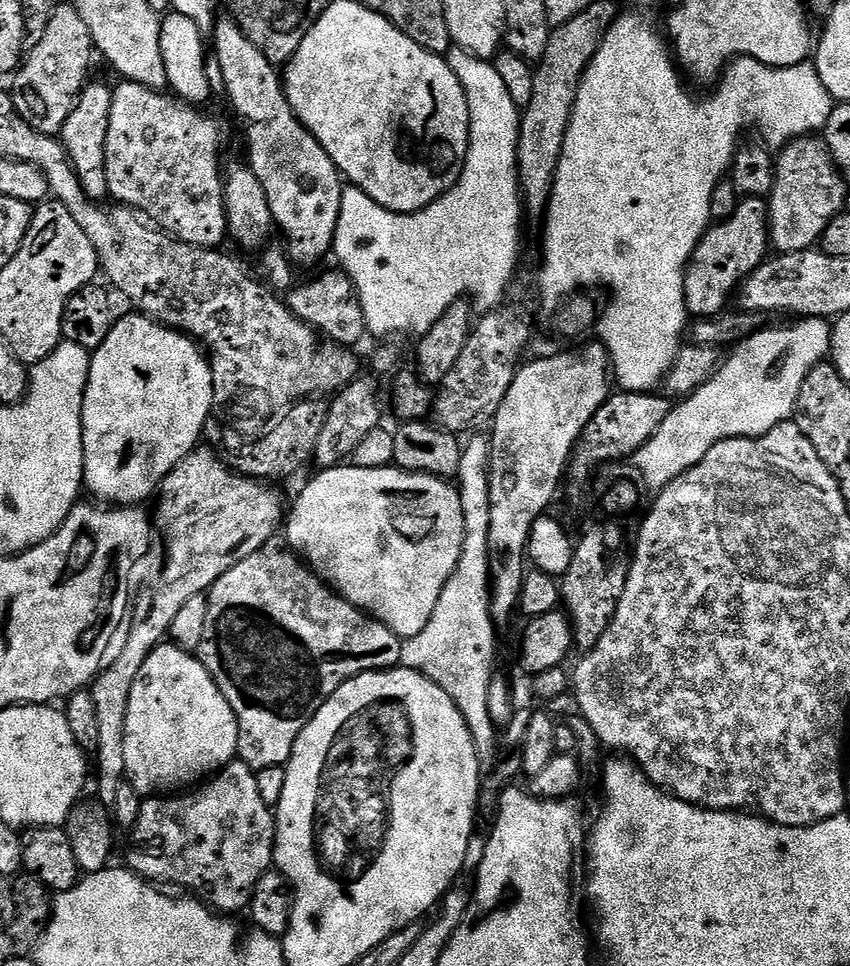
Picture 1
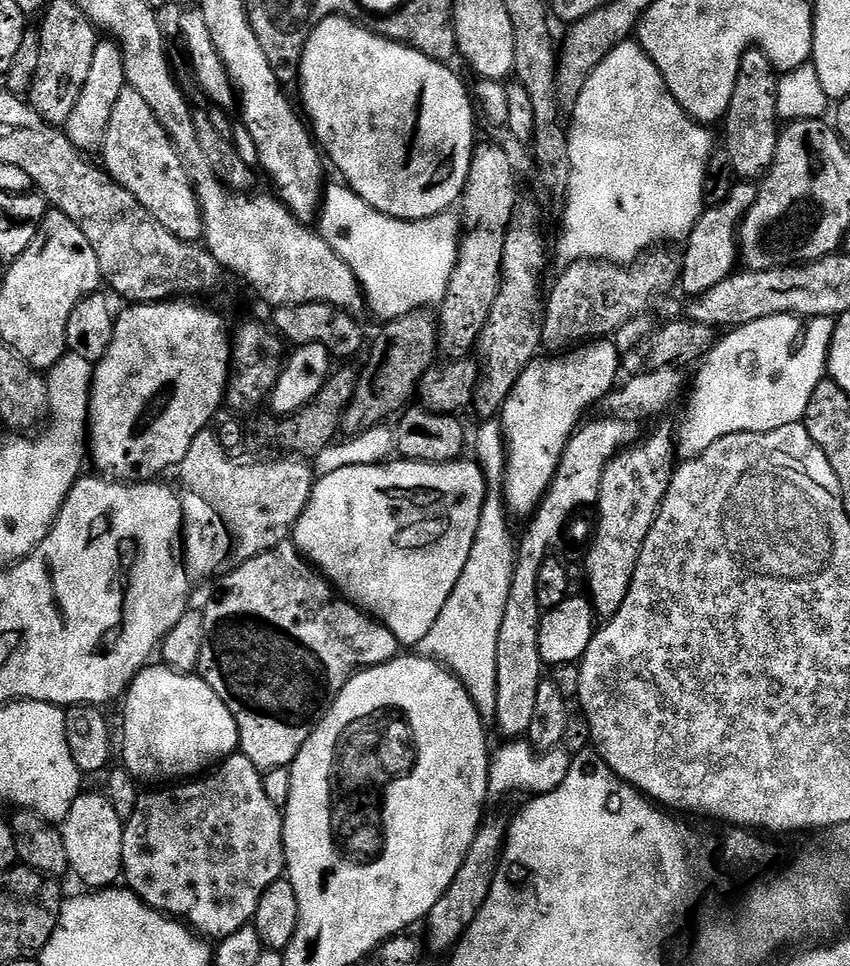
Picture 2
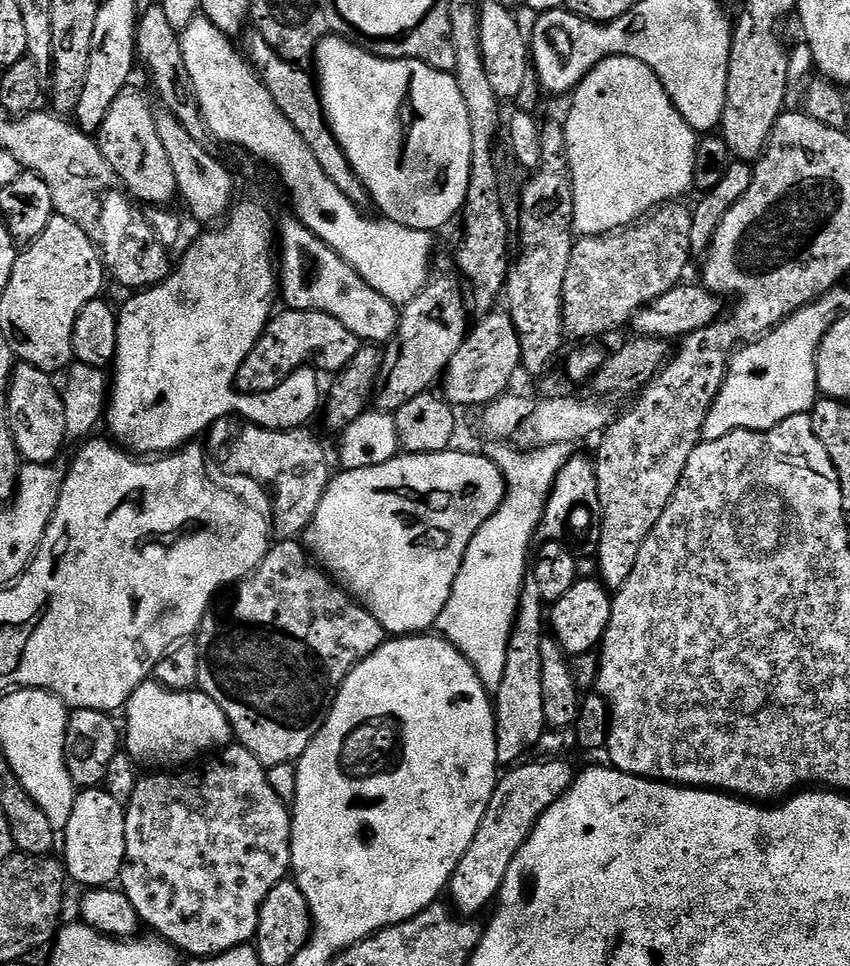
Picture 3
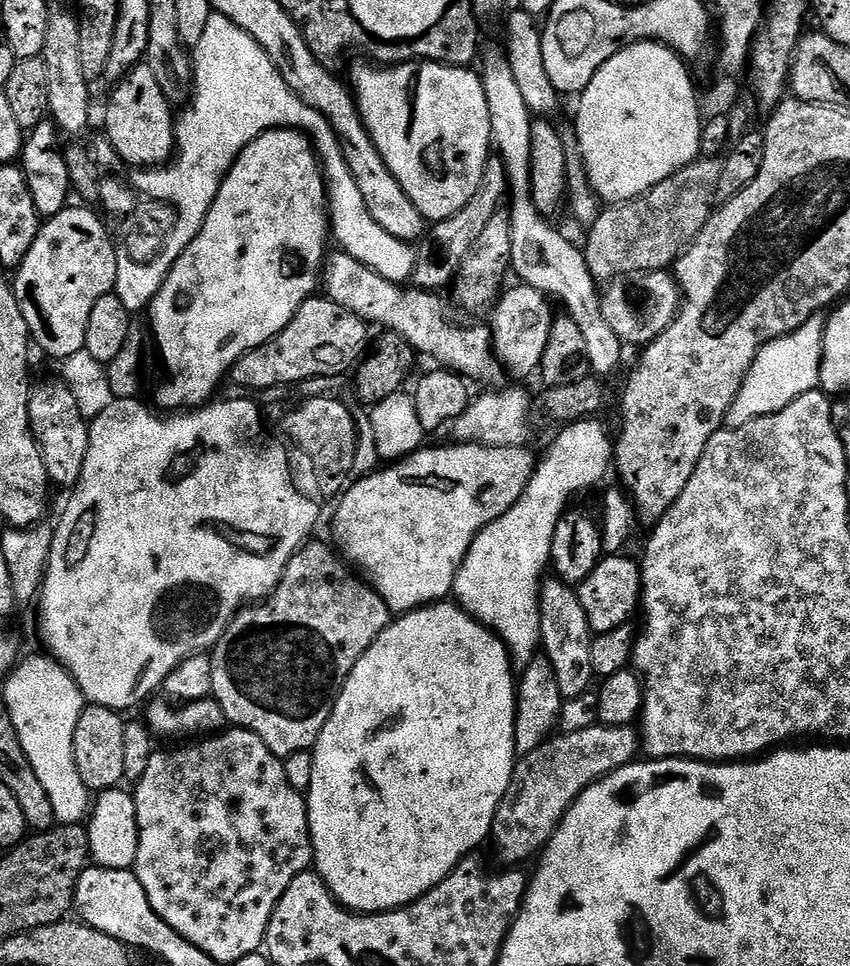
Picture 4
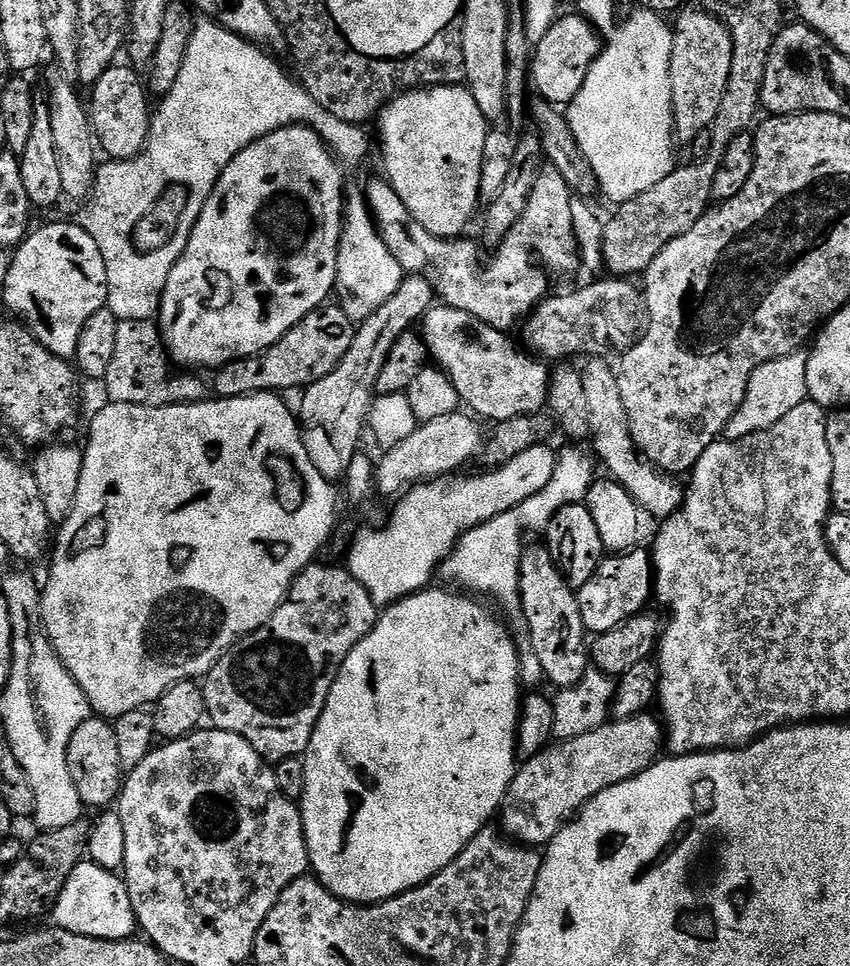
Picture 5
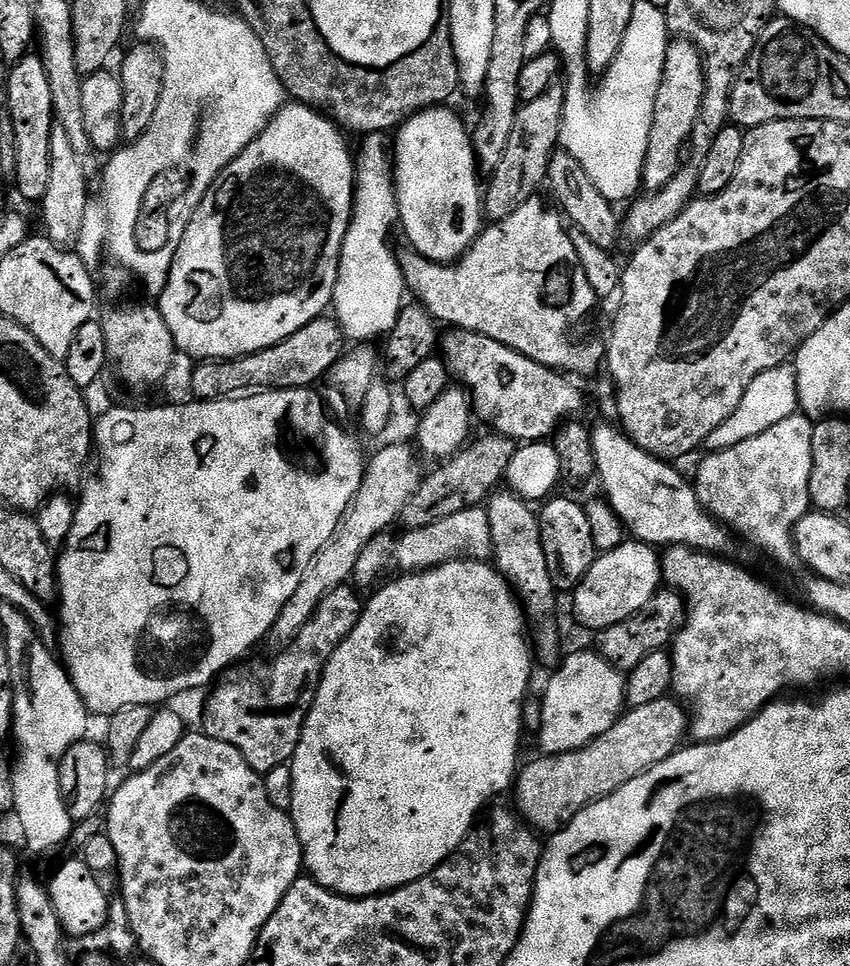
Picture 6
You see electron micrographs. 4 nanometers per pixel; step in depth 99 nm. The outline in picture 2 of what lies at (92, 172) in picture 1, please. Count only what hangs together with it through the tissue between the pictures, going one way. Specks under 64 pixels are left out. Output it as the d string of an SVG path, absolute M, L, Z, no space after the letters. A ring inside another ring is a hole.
M111 38L98 39L86 84L82 86L78 100L70 111L69 120L62 127L63 132L70 138L70 142L74 142L78 151L85 154L103 153L106 129L110 126L110 117L114 115L114 102L118 102L122 90L127 87L124 55L119 44Z

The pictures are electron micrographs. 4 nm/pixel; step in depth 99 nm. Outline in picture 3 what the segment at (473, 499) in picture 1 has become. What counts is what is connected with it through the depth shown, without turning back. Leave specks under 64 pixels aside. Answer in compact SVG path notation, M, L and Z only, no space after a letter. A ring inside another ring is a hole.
M492 442L486 449L488 459L496 463L503 475L506 491L496 507L496 513L481 526L478 534L474 534L438 621L439 635L449 640L472 663L481 678L499 678L504 670L520 590L530 572L530 549L534 544L536 528L543 518L552 483L574 455L573 445L570 444L524 450L528 452L515 452L508 447L512 446Z

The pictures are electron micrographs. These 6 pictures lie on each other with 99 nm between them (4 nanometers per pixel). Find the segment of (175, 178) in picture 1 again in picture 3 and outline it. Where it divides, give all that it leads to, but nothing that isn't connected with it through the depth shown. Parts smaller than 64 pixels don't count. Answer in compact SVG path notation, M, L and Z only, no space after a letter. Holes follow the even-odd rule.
M135 86L124 88L122 94L114 98L114 106L110 106L106 122L102 122L98 143L102 158L106 158L133 201L144 206L168 206L178 196L176 179L170 166L170 158L166 158L162 142L158 142L158 126L153 124L152 117L153 113L148 112L143 94Z

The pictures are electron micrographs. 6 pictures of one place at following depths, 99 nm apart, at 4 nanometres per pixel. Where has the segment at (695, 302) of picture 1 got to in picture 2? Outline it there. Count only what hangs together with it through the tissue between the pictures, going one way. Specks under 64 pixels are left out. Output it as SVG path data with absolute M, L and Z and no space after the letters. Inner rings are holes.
M737 182L730 190L730 198L721 204L705 207L698 218L694 230L683 245L680 265L679 287L684 287L688 298L701 296L706 290L718 286L738 268L738 226L744 216L754 206L758 198L758 187L752 182Z

